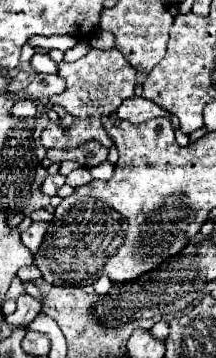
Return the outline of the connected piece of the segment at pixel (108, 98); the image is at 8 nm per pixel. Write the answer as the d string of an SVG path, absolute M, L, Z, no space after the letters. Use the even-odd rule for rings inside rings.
M92 48L88 55L74 63L58 63L58 75L66 81L63 93L49 98L51 105L60 105L76 119L76 125L72 129L64 129L58 123L50 123L48 129L42 133L42 145L46 149L50 147L76 147L84 141L98 141L104 147L112 147L112 139L106 135L104 127L100 125L102 115L110 115L110 111L116 111L120 103L128 97L134 97L134 85L136 85L136 71L132 65L126 63L122 53L118 49L100 51Z

